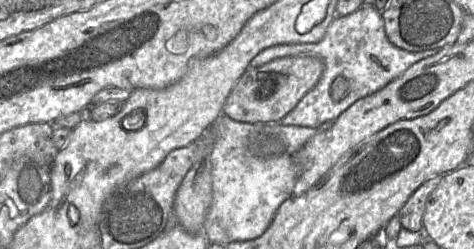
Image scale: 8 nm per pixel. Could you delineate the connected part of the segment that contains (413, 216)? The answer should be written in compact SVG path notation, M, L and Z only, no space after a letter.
M443 175L430 177L409 197L397 214L402 227L411 232L418 232L423 229L423 215L427 198L442 179Z

